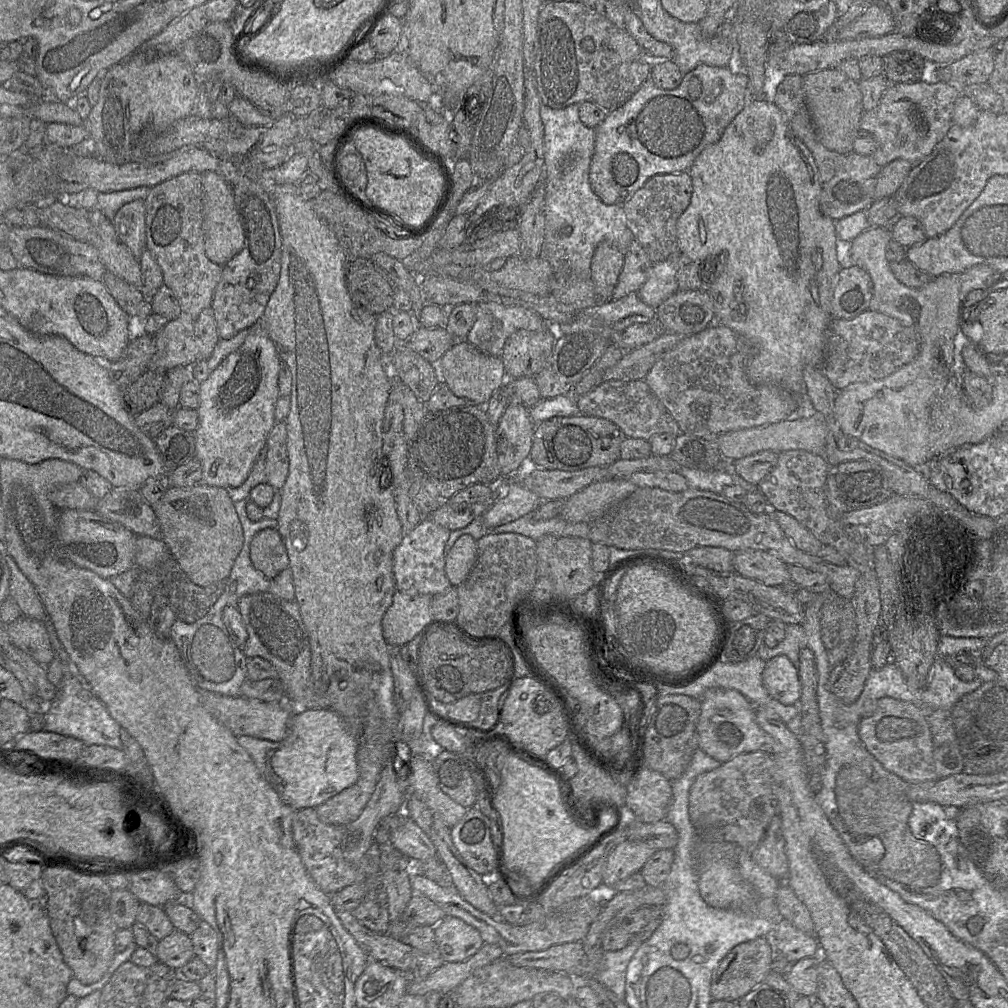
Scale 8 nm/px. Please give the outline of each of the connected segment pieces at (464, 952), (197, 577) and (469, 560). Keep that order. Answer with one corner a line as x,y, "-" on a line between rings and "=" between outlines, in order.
446,916
433,930
435,946
444,963
464,962
485,944
477,929
456,917
=
203,483
185,488
168,487
153,509
160,525
161,539
172,558
194,584
206,587
227,579
243,545
243,530
234,502
225,488
=
462,535
445,556
445,573
452,587
461,585
471,574
477,559
477,541

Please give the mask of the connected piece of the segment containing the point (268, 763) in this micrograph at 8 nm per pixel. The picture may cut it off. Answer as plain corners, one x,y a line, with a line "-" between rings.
307,709
293,712
288,732
280,742
246,735
237,736
237,742
248,752
260,773
278,793
281,800
295,810
315,809
354,785
359,778
357,764
358,736
352,732
352,727
331,709

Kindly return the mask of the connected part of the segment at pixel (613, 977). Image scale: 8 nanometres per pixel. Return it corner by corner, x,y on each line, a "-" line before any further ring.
638,941
631,942
619,951
604,951
602,967
594,977
620,1000
625,1000
626,971
635,952
640,948

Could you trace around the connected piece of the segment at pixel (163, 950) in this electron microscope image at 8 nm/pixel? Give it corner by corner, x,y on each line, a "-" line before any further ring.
175,930
162,940
159,940
156,958
166,966
177,970
195,957
190,936

